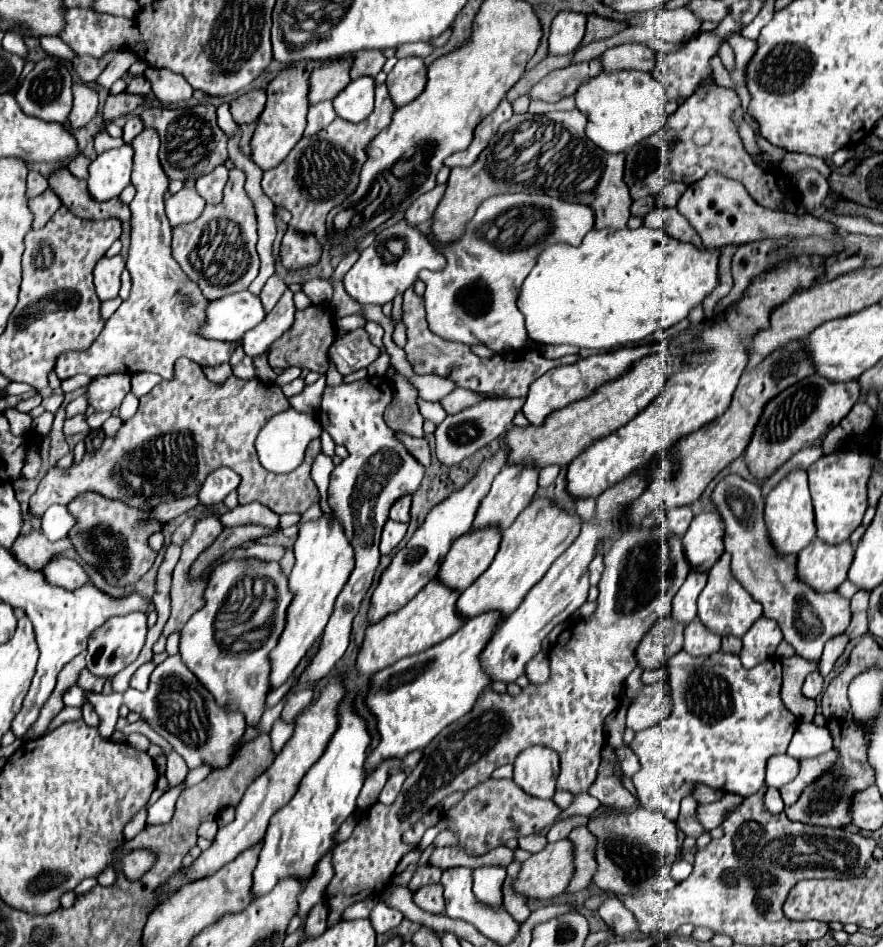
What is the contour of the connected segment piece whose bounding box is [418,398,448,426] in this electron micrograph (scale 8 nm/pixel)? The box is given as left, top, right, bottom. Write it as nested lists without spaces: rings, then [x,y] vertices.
[[[418,398],[418,408],[420,408],[420,414],[422,414],[424,418],[432,420],[436,426],[438,426],[446,416],[448,416],[446,410],[444,410],[438,402],[426,402],[426,400]]]

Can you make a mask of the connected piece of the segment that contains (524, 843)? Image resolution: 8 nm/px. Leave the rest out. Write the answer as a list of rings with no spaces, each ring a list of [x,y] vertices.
[[[529,835],[518,838],[519,848],[532,852],[532,854],[540,852],[547,845],[547,839],[545,836],[539,835],[539,843],[534,843],[535,836]]]

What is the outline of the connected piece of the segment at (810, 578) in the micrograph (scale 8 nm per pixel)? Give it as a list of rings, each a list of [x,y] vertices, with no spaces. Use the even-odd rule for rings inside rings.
[[[814,538],[810,546],[798,554],[798,578],[812,586],[812,590],[818,590],[818,594],[828,594],[846,580],[852,558],[854,548],[850,542],[830,546]]]

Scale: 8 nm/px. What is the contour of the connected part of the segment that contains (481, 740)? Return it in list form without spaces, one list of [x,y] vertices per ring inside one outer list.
[[[640,528],[630,530],[618,538],[612,548],[604,554],[604,572],[598,582],[600,596],[596,600],[596,610],[590,618],[580,620],[570,630],[564,630],[558,636],[556,646],[550,652],[550,678],[544,684],[538,686],[526,686],[518,696],[510,694],[496,694],[490,688],[480,694],[476,700],[476,706],[472,712],[466,714],[466,718],[460,718],[460,722],[452,722],[440,738],[432,740],[432,746],[424,750],[422,760],[414,768],[414,774],[406,778],[402,792],[398,794],[396,802],[390,806],[384,806],[376,802],[368,814],[356,824],[352,836],[344,842],[340,842],[332,850],[332,866],[334,876],[330,884],[326,886],[326,900],[328,900],[328,926],[334,926],[342,920],[342,912],[356,904],[358,900],[364,900],[366,896],[380,894],[394,876],[394,870],[398,862],[402,860],[414,846],[406,844],[400,838],[404,830],[410,830],[430,808],[438,806],[446,796],[450,796],[456,790],[470,790],[472,786],[484,782],[490,778],[490,774],[504,764],[512,764],[516,756],[530,748],[530,746],[548,746],[560,754],[560,776],[558,776],[558,788],[570,790],[572,794],[586,792],[592,782],[596,780],[598,766],[600,766],[600,750],[606,744],[604,738],[604,720],[608,714],[612,714],[618,708],[620,692],[626,682],[626,678],[632,674],[632,670],[638,666],[634,652],[640,644],[640,638],[652,628],[652,624],[660,618],[662,612],[670,612],[670,602],[678,588],[682,586],[686,578],[688,562],[682,552],[682,540],[672,534],[666,528]]]

